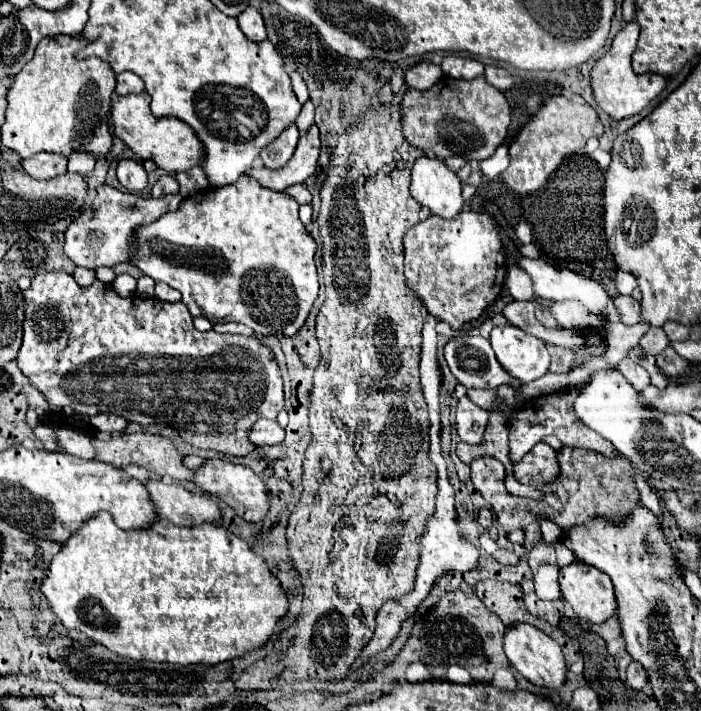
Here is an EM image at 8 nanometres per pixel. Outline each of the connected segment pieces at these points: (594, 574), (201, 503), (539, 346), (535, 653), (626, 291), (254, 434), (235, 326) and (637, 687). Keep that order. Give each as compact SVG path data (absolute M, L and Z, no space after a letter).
M574 561L560 569L560 589L580 619L604 623L616 613L616 597L610 579L596 567Z
M148 481L146 489L150 491L158 515L174 525L196 527L202 523L218 523L222 519L218 503L206 495L164 481Z
M502 325L490 333L492 349L500 365L520 383L530 383L548 373L550 353L546 343L524 333L518 327Z
M524 623L512 627L504 637L504 651L506 651L512 667L518 673L522 673L530 683L540 685L540 687L548 687L548 689L560 689L564 685L568 669L566 669L562 649L554 639L550 639L540 629L536 629L532 625L524 625Z
M618 271L616 273L616 287L622 295L630 295L634 289L636 289L636 279L630 275L630 273L624 273L624 271Z
M260 419L254 423L252 431L250 431L250 441L254 445L276 445L284 441L284 429L270 419Z
M224 323L224 325L214 325L216 333L238 333L238 335L252 335L250 327L244 327L240 323Z
M632 661L626 669L626 681L628 687L632 687L634 691L642 691L648 685L648 673L644 671L644 667L636 661Z

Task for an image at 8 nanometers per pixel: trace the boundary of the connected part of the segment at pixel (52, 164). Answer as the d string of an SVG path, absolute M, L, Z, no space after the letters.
M36 153L22 161L22 167L30 177L36 179L54 179L56 175L66 173L68 159L64 155L56 153Z

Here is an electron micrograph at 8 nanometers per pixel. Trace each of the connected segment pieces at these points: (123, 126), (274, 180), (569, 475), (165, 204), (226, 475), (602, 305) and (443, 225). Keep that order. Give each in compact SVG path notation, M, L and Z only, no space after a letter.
M124 95L112 101L112 123L114 133L142 159L154 161L160 169L168 173L188 171L204 161L204 145L196 139L192 127L186 127L184 121L176 117L154 117L150 111L150 95Z
M310 125L310 129L300 135L300 141L296 145L292 159L282 169L276 169L276 171L270 171L266 167L250 169L250 171L244 171L244 175L256 179L262 187L268 187L272 191L284 191L286 187L304 183L310 175L314 175L318 155L320 155L318 127Z
M564 447L558 453L558 461L562 467L560 477L544 485L544 499L520 499L506 491L504 487L504 465L494 457L480 457L470 463L472 467L472 483L486 499L488 507L492 507L496 521L502 527L518 527L530 523L532 519L550 519L562 529L572 529L576 525L584 525L594 517L606 517L610 521L622 521L630 515L634 507L640 505L640 493L632 475L638 473L638 467L626 457L604 457L602 453L588 451L588 449L572 449Z
M102 185L102 187L98 187L98 195L92 201L90 209L84 211L78 219L74 219L70 223L70 227L66 231L64 253L78 267L86 267L86 269L114 267L116 263L126 263L132 253L134 227L152 223L168 211L176 211L182 201L184 201L184 197L180 193L166 195L162 199L154 199L154 197L140 197L134 193L122 193L118 189L112 189L110 185Z
M210 459L194 473L194 483L204 493L208 493L212 497L218 497L224 503L228 503L246 521L252 521L252 523L262 521L266 511L268 511L268 491L266 491L266 485L262 483L262 479L252 469L248 469L244 465L228 463L228 461L222 461L222 459Z
M520 257L520 259L516 261L516 265L518 265L520 269L524 269L524 271L532 277L536 297L540 297L540 299L552 299L552 301L574 299L574 301L580 301L582 305L586 305L592 313L596 313L596 315L604 317L606 321L620 321L618 311L616 311L616 307L614 307L612 299L606 295L604 287L602 287L598 281L592 281L592 279L580 277L578 273L572 273L572 271L568 271L568 269L556 269L556 267L548 265L544 259Z
M462 211L456 219L428 217L404 235L406 287L422 301L430 315L460 331L464 323L476 321L500 295L506 277L506 259L494 221L488 213Z

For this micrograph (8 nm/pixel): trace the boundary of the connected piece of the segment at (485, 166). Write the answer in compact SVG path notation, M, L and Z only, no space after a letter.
M500 145L494 155L490 155L488 159L480 161L480 171L486 179L494 179L498 177L502 171L508 169L508 147Z

